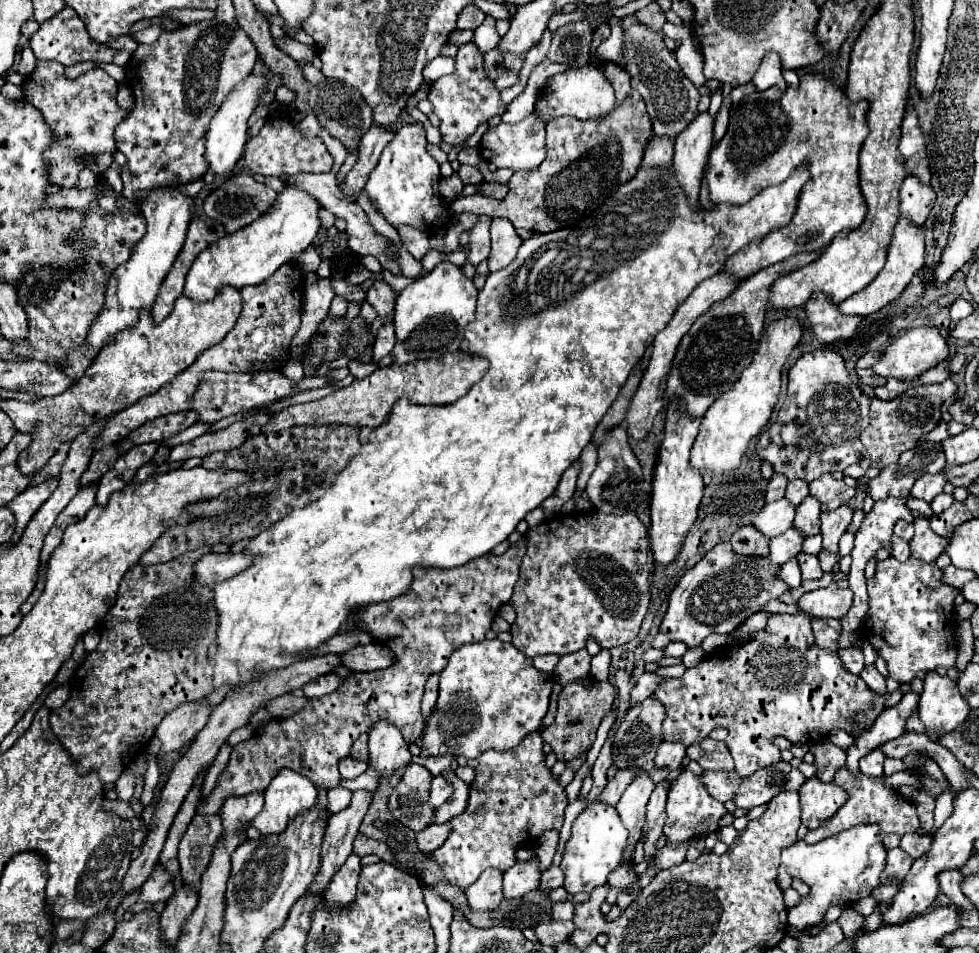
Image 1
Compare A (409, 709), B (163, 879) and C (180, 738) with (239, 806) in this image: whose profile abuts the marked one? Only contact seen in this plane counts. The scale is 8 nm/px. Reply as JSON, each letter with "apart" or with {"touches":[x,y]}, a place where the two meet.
{"A":{"touches":[236,796]},"B":"apart","C":"apart"}

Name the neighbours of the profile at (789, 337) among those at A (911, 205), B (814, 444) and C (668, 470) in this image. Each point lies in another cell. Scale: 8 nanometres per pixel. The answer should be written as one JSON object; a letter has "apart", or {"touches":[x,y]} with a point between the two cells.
{"A":"apart","B":{"touches":[761,431]},"C":{"touches":[691,449]}}

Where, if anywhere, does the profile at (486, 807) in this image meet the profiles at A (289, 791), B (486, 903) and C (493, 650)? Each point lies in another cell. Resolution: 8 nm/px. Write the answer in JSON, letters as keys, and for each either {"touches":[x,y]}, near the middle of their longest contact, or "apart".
{"A":"apart","B":{"touches":[481,873]},"C":{"touches":[510,748]}}

